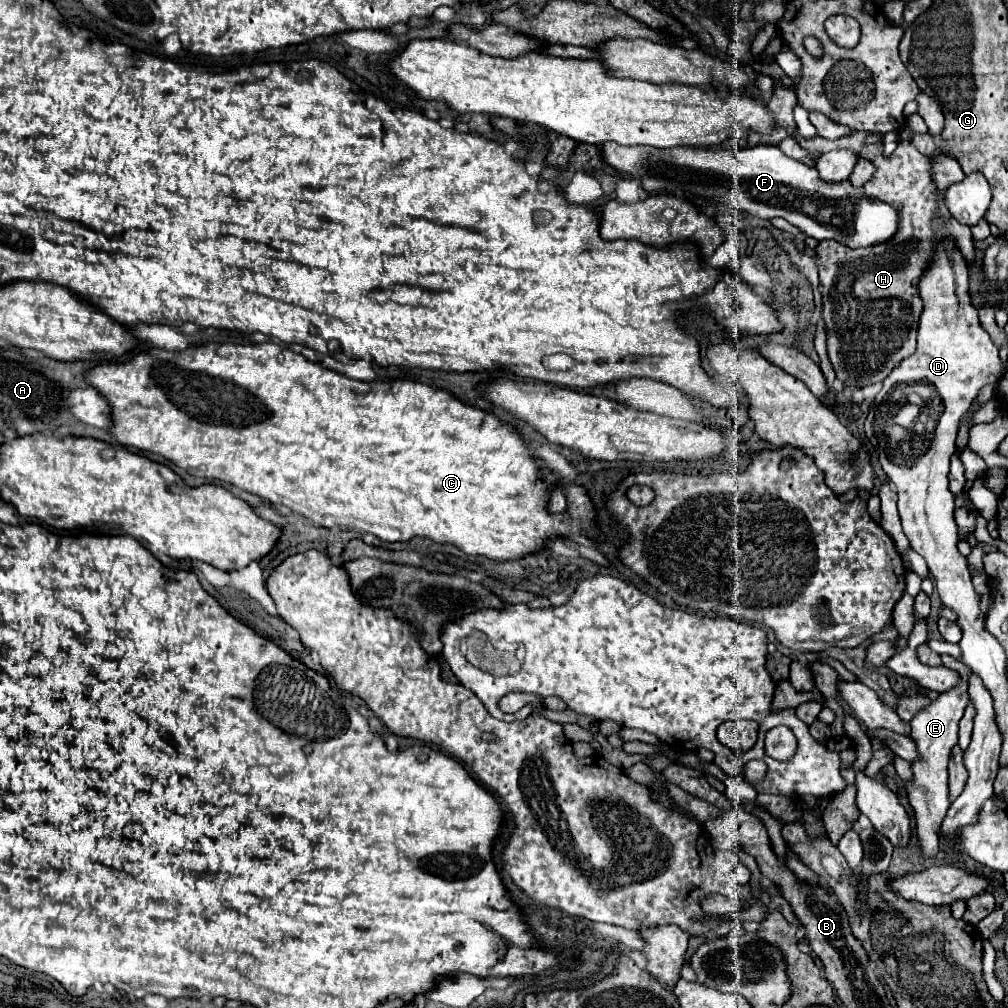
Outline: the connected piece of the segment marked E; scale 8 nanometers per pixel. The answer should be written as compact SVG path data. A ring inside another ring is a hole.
M959 680L957 686L953 686L947 692L941 692L937 700L933 700L931 704L927 704L925 708L921 708L913 718L911 718L911 738L917 744L917 750L921 752L921 758L917 764L913 764L913 782L905 784L907 796L909 796L909 804L915 810L915 824L917 824L917 836L921 842L921 848L927 856L935 856L939 852L937 844L937 828L941 826L947 808L951 806L949 800L949 786L947 786L947 762L949 762L949 752L951 748L957 744L957 728L959 728L959 720L963 718L963 712L969 704L969 696L967 696L967 680Z

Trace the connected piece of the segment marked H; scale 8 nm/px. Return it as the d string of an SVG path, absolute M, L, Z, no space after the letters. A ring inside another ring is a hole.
M901 130L901 142L891 156L883 154L879 134L867 136L861 158L873 162L875 172L865 182L865 194L893 204L901 212L901 230L879 248L851 250L835 240L819 242L819 278L823 284L823 320L827 324L827 350L837 378L847 386L867 386L883 382L889 372L915 352L917 320L921 298L917 296L917 276L929 260L929 240L933 240L935 188L931 180L931 158L923 156L909 142L913 130Z

